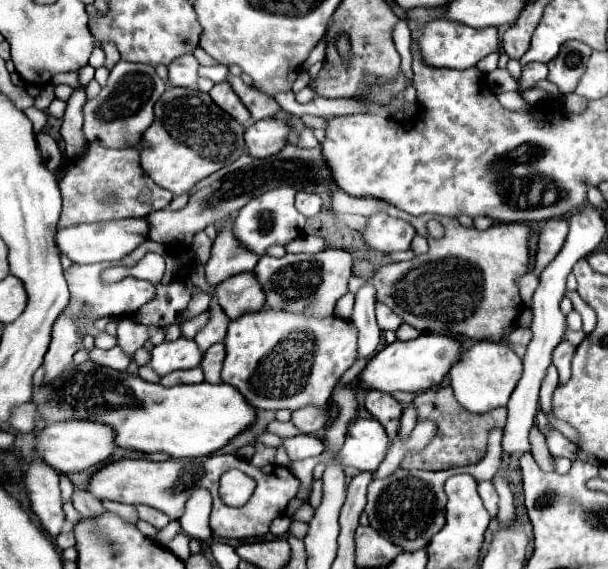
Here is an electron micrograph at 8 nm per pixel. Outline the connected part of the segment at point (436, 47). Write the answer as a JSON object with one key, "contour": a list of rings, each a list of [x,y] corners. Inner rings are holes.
{"contour":[[[435,19],[427,25],[417,25],[415,21],[411,21],[409,27],[411,27],[413,41],[419,43],[419,49],[423,53],[425,61],[433,67],[453,67],[453,69],[473,67],[479,59],[483,59],[485,55],[495,53],[499,49],[499,37],[497,37],[495,27],[473,29],[469,25],[463,25],[457,21],[445,21],[445,19],[439,19],[439,23]]]}

